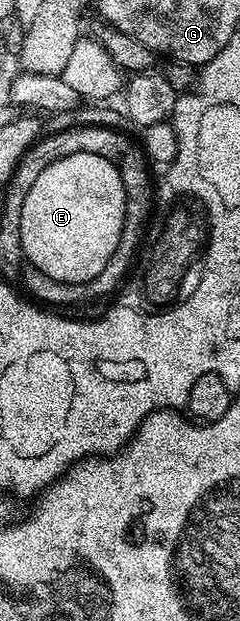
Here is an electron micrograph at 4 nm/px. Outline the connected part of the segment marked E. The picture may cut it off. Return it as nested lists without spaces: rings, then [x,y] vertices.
[[[74,152],[41,170],[21,206],[21,246],[28,265],[66,284],[84,284],[113,258],[125,218],[121,174],[97,154]]]

